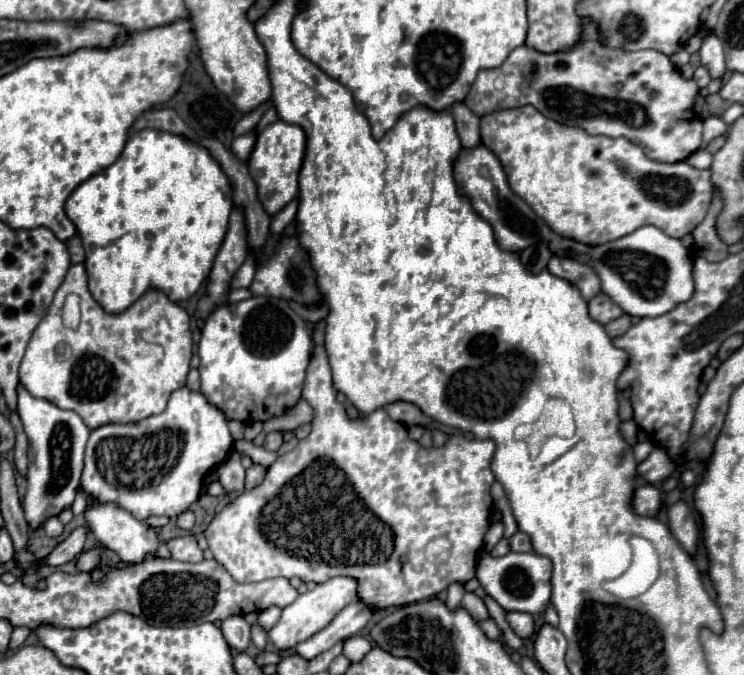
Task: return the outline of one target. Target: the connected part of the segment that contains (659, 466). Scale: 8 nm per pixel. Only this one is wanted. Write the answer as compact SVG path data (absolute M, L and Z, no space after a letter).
M657 446L651 456L637 466L637 474L645 478L649 484L659 484L665 478L669 478L677 470L677 462L669 456L669 452L661 446Z

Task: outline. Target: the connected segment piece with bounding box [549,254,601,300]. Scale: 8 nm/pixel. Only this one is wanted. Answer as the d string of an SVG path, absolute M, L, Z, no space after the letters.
M553 254L549 260L549 272L575 284L581 290L581 296L585 300L591 300L593 296L597 296L601 292L601 282L599 282L599 276L595 274L595 270L573 258Z

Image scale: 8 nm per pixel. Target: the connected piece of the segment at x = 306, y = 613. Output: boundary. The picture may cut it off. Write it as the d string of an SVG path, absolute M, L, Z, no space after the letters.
M335 576L323 584L317 584L313 590L307 590L297 596L293 604L283 608L279 622L269 630L269 640L275 648L295 648L299 642L305 642L315 632L323 630L347 604L357 600L357 580L349 576Z

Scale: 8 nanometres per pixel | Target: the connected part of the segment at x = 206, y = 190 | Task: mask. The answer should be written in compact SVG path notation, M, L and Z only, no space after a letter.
M149 128L131 134L117 162L79 184L65 202L65 214L75 224L87 254L89 290L109 312L127 310L149 288L163 290L173 302L191 298L213 266L231 210L233 188L209 150L181 134Z

